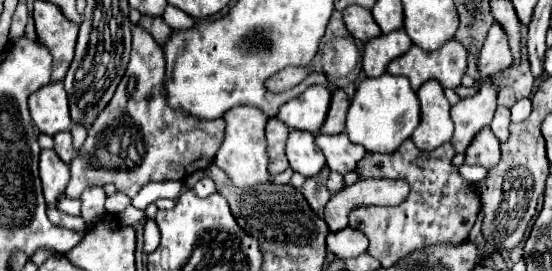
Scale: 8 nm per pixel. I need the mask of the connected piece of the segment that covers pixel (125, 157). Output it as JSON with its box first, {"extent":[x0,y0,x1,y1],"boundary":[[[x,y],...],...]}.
{"extent":[64,24,224,198],"boundary":[[[140,24],[132,26],[130,64],[114,98],[88,130],[88,142],[72,160],[72,178],[64,196],[80,198],[86,188],[114,184],[118,192],[134,198],[148,182],[184,180],[214,162],[214,154],[224,138],[224,120],[200,120],[168,108],[162,80],[164,56],[160,44]]]}

